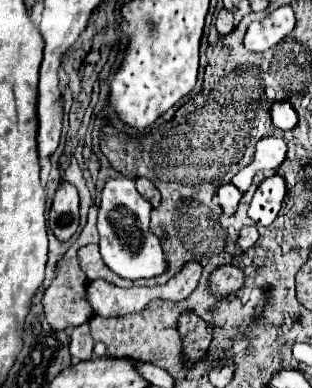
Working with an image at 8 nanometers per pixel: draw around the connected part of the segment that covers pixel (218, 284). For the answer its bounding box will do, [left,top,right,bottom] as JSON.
[208,264,246,298]

